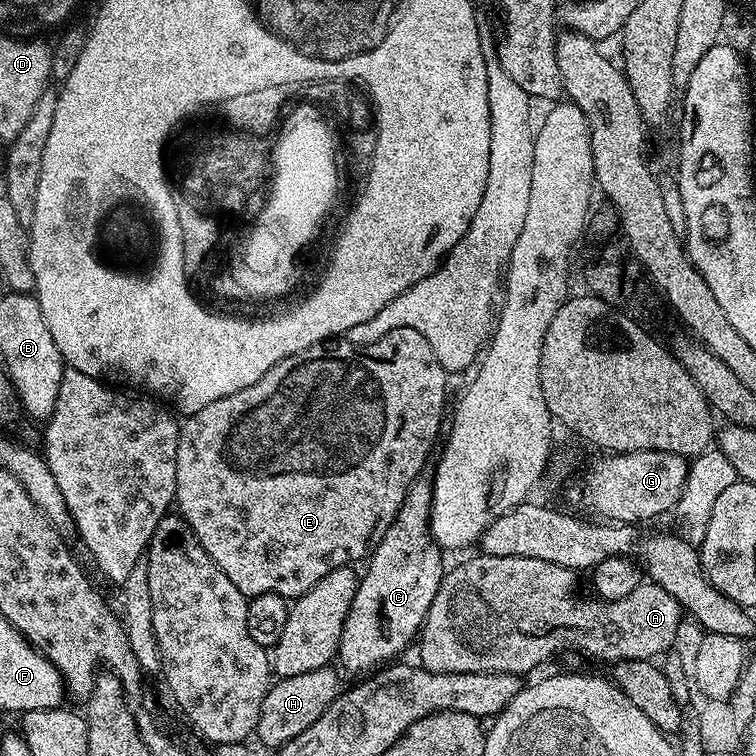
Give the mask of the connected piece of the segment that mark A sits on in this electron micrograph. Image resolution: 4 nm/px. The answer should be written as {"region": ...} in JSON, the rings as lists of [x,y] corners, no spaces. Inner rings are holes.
{"region":[[[475,554],[469,558],[465,564],[460,564],[456,569],[445,571],[444,581],[438,586],[438,594],[434,594],[434,602],[424,619],[424,626],[418,633],[418,645],[420,644],[420,660],[427,671],[430,672],[493,672],[494,674],[514,674],[523,677],[524,672],[532,672],[539,664],[547,662],[551,656],[556,656],[559,652],[564,652],[567,648],[573,648],[576,652],[581,652],[584,656],[593,656],[596,660],[612,660],[619,662],[622,660],[650,660],[655,661],[663,657],[677,643],[680,631],[680,616],[682,609],[678,601],[670,598],[662,586],[651,582],[642,582],[626,598],[617,600],[583,600],[576,596],[576,576],[577,573],[566,566],[558,566],[554,562],[542,562],[542,558],[522,558],[521,556],[485,556]]]}

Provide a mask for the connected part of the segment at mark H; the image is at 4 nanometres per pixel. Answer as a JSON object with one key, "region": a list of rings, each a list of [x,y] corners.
{"region":[[[329,666],[310,670],[306,674],[294,674],[277,679],[269,687],[262,702],[262,710],[258,714],[254,733],[255,739],[260,739],[269,750],[275,750],[290,742],[290,738],[302,734],[306,726],[314,726],[314,722],[322,718],[322,714],[336,701],[342,691],[339,675],[341,676],[341,673],[335,667]]]}

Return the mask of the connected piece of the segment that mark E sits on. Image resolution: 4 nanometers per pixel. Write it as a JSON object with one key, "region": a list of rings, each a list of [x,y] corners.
{"region":[[[390,330],[384,336],[380,336],[378,342],[359,346],[347,342],[336,343],[331,346],[327,343],[316,344],[312,348],[304,348],[282,358],[282,362],[278,362],[269,372],[262,374],[262,378],[258,378],[254,386],[246,386],[246,390],[238,390],[238,394],[218,398],[218,402],[210,402],[210,406],[202,406],[202,410],[191,413],[185,419],[188,421],[180,424],[175,507],[180,507],[179,515],[192,528],[202,550],[210,554],[210,558],[220,567],[222,574],[226,574],[226,578],[230,578],[230,582],[234,582],[234,586],[238,586],[238,590],[242,590],[242,594],[249,598],[262,594],[295,598],[306,594],[306,590],[310,590],[310,586],[326,578],[330,570],[355,565],[355,560],[363,561],[369,555],[370,545],[380,544],[382,534],[390,530],[406,498],[406,490],[410,490],[412,483],[422,475],[423,468],[420,467],[427,462],[428,451],[431,450],[440,430],[450,374],[442,366],[442,362],[438,362],[434,350],[430,350],[430,342],[426,342],[426,338],[418,334],[418,330]]]}

